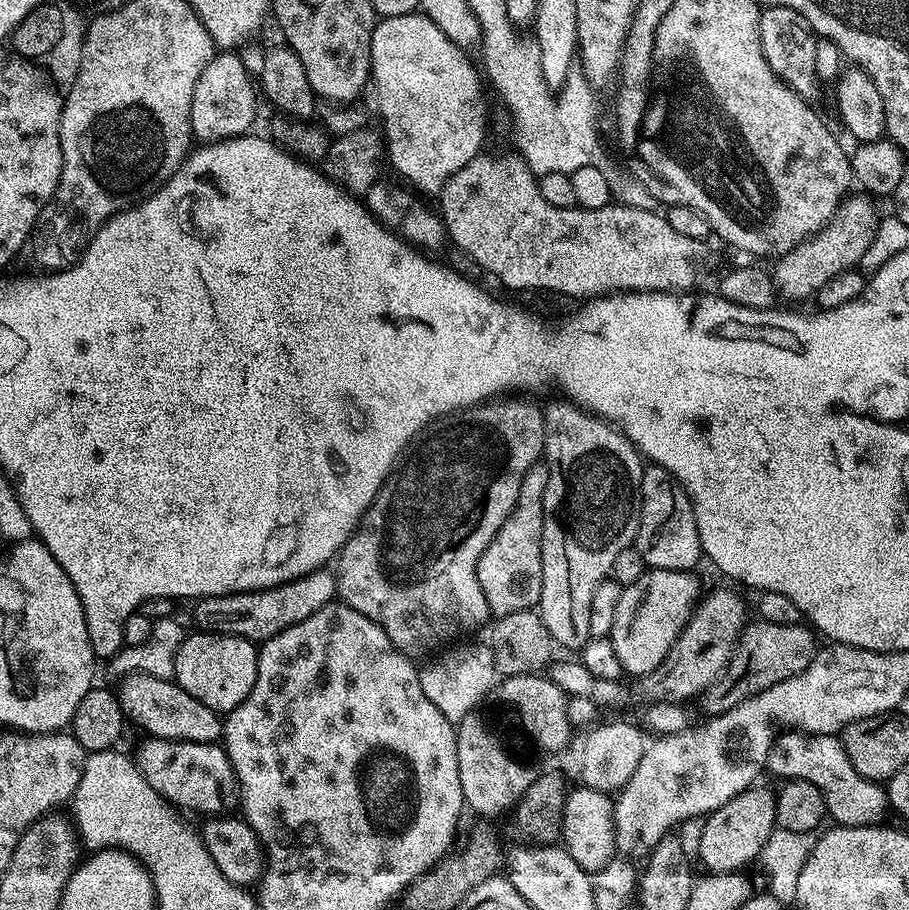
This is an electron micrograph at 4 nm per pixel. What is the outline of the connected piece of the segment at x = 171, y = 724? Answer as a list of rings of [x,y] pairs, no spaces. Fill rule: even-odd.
[[[133,672],[124,676],[119,681],[119,684],[118,695],[125,717],[131,723],[133,720],[142,731],[148,732],[144,734],[149,737],[157,740],[185,740],[186,742],[214,744],[224,735],[224,721],[221,713],[210,710],[210,706],[204,705],[203,702],[198,702],[198,698],[186,694],[186,690],[182,690],[182,686],[176,683],[175,679],[164,679],[146,673]]]

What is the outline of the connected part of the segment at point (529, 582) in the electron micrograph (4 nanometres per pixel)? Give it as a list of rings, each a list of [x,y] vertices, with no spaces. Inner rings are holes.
[[[538,462],[534,466],[530,466],[530,470],[526,470],[526,478],[522,478],[522,490],[518,490],[518,502],[514,506],[514,510],[510,514],[510,518],[506,518],[506,522],[502,522],[502,530],[498,530],[498,534],[494,534],[494,538],[490,542],[490,546],[486,546],[486,550],[482,554],[482,558],[478,558],[478,566],[476,567],[476,577],[482,586],[482,594],[486,594],[486,602],[488,603],[489,613],[493,617],[499,618],[506,614],[514,614],[518,610],[532,610],[539,605],[540,595],[542,594],[542,530],[544,529],[544,505],[548,495],[548,466],[547,463]]]

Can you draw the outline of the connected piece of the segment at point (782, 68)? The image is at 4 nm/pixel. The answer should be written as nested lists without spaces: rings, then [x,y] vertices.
[[[765,7],[760,13],[760,41],[762,54],[770,62],[770,70],[784,84],[789,84],[805,100],[815,101],[822,79],[815,61],[817,35],[798,10]]]

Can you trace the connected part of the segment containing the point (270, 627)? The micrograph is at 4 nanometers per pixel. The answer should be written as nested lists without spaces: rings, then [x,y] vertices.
[[[317,570],[308,572],[304,576],[299,576],[293,580],[288,580],[285,584],[275,584],[272,588],[259,588],[257,592],[231,592],[225,596],[205,596],[195,601],[196,609],[192,616],[196,619],[195,627],[202,632],[221,632],[227,636],[241,636],[253,642],[263,642],[274,638],[282,630],[310,618],[322,606],[333,603],[337,599],[335,575],[328,570]]]

